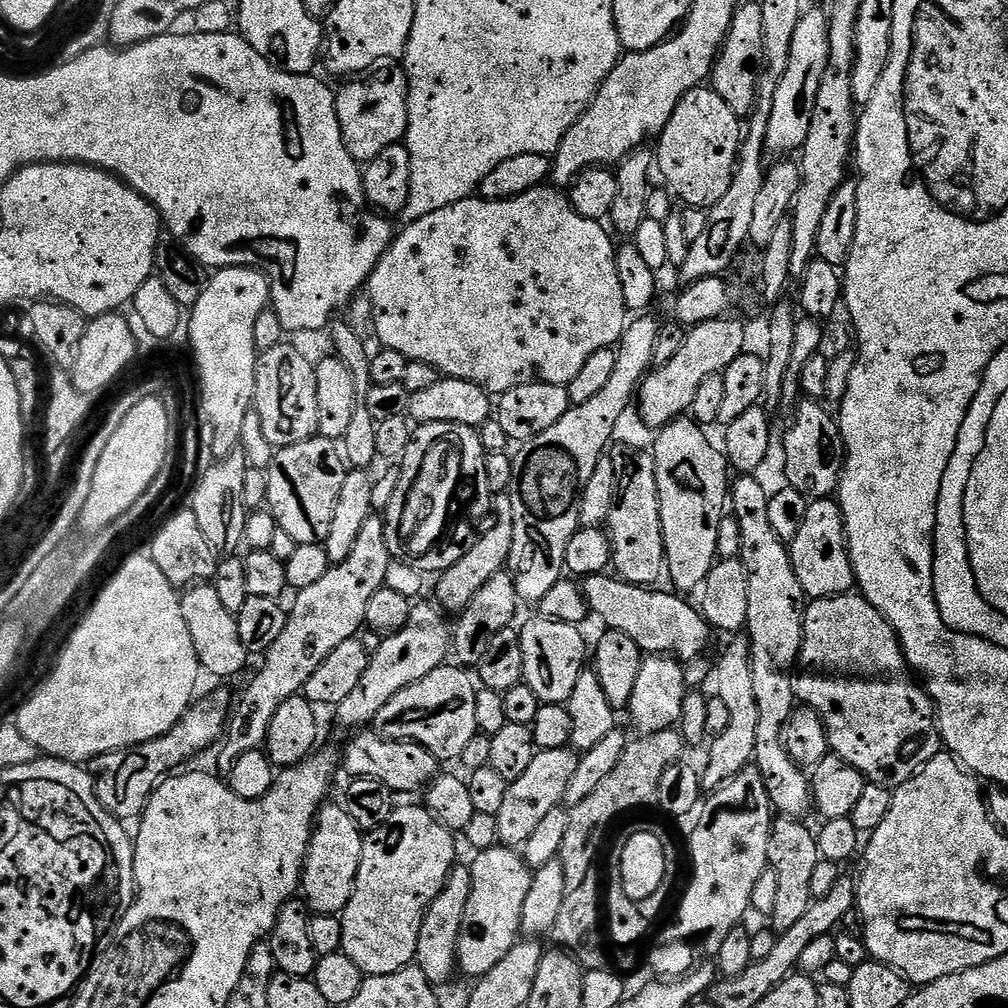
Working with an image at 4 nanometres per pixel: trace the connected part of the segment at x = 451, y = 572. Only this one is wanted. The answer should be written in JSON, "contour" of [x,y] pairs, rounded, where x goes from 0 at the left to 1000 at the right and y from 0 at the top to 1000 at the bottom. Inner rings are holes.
{"contour":[[[496,490],[490,496],[490,512],[492,508],[492,517],[488,524],[484,524],[475,529],[468,541],[464,543],[464,548],[450,562],[446,562],[442,566],[436,568],[433,579],[433,591],[438,604],[443,605],[448,609],[459,607],[460,602],[467,597],[470,589],[490,573],[504,559],[506,542],[510,542],[510,502],[508,501],[507,491]]]}

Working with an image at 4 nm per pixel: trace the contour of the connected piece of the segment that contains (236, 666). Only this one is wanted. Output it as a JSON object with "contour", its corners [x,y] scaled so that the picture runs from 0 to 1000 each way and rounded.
{"contour":[[[209,577],[189,580],[179,591],[181,614],[185,616],[185,625],[188,625],[188,637],[192,637],[192,649],[196,653],[199,664],[218,675],[226,675],[234,671],[248,655],[244,641],[240,641],[240,629],[236,629],[234,608],[224,605],[216,585],[212,585]]]}

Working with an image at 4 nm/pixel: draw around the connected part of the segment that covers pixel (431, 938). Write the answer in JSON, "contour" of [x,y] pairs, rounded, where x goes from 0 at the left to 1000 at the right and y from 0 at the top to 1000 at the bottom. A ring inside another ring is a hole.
{"contour":[[[449,860],[439,883],[431,891],[431,895],[423,903],[419,911],[419,923],[415,923],[415,942],[413,943],[412,959],[423,966],[425,975],[438,978],[448,967],[453,967],[452,943],[454,942],[454,927],[458,923],[458,910],[462,908],[462,895],[466,895],[468,882],[467,860]]]}

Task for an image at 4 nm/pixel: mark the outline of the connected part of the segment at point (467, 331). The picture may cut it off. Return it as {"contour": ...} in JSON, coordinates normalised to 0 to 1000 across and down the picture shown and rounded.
{"contour":[[[547,185],[527,187],[522,192],[505,198],[465,196],[450,200],[450,204],[442,204],[439,208],[431,208],[431,212],[423,212],[423,216],[415,216],[400,224],[402,226],[392,231],[389,242],[370,268],[363,283],[363,291],[369,301],[369,325],[378,337],[376,340],[387,347],[395,347],[395,351],[402,353],[405,358],[426,361],[438,374],[470,379],[486,391],[495,391],[531,377],[562,383],[592,347],[614,342],[625,311],[619,303],[617,280],[613,280],[612,243],[607,242],[603,235],[604,227],[594,218],[577,216],[577,212],[567,206],[567,201],[557,188]]]}

